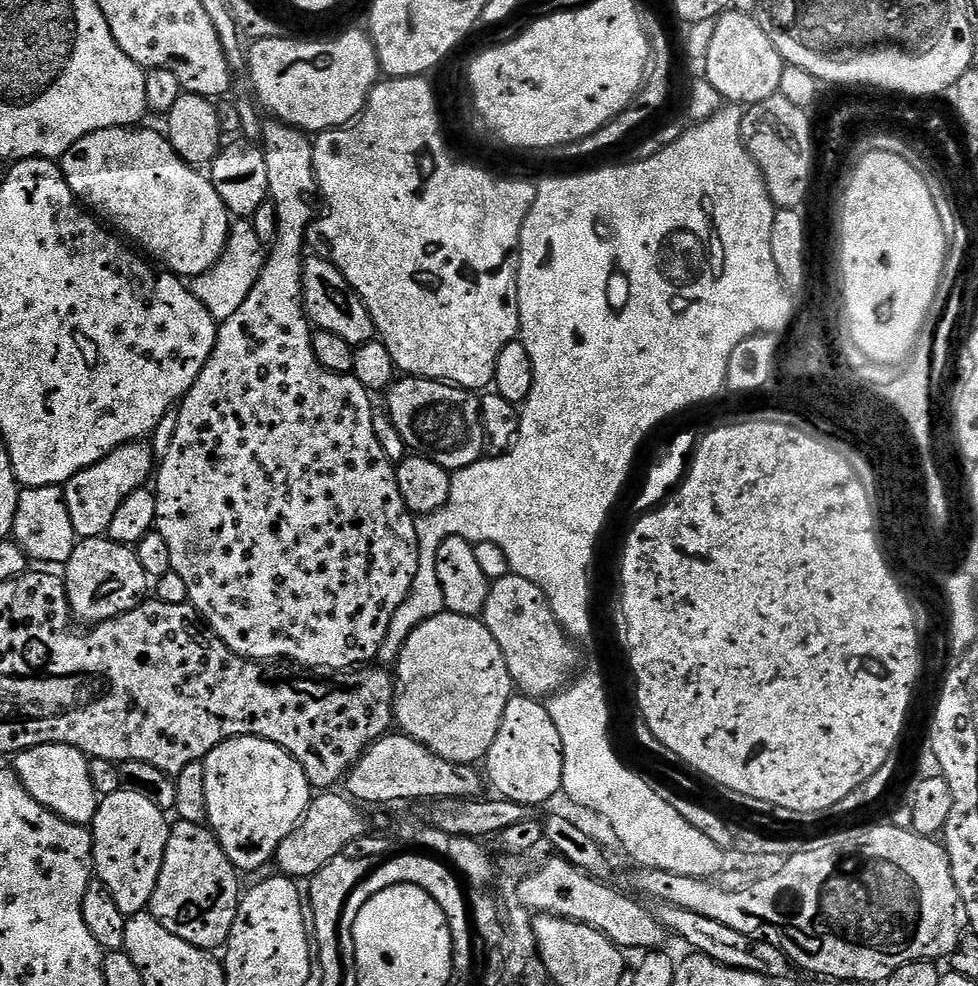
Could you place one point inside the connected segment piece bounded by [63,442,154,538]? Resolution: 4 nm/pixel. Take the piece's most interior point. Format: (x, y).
(93, 496)

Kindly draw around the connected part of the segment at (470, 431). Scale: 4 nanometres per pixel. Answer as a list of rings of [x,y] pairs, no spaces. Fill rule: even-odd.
[[[400,378],[386,393],[386,413],[413,453],[438,462],[449,470],[465,468],[485,459],[484,423],[480,417],[481,397],[475,391],[444,384],[441,380]]]

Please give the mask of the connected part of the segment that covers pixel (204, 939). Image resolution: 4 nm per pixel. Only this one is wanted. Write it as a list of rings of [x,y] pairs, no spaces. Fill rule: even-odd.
[[[177,819],[168,830],[166,854],[150,905],[152,917],[166,926],[170,934],[178,934],[182,942],[190,942],[190,946],[223,949],[238,914],[242,895],[240,879],[241,873],[230,862],[211,828]]]

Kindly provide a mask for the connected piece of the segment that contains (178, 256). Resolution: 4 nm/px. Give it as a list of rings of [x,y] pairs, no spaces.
[[[143,126],[91,132],[70,146],[68,153],[62,157],[62,167],[66,182],[77,198],[84,202],[89,200],[93,213],[103,217],[113,229],[121,228],[116,230],[129,241],[137,240],[149,252],[147,255],[167,271],[181,278],[195,278],[206,274],[206,270],[220,261],[228,245],[233,217],[222,198],[218,198],[218,190],[214,190],[211,179],[205,173],[203,176],[199,167],[185,162],[167,136],[146,130]]]

